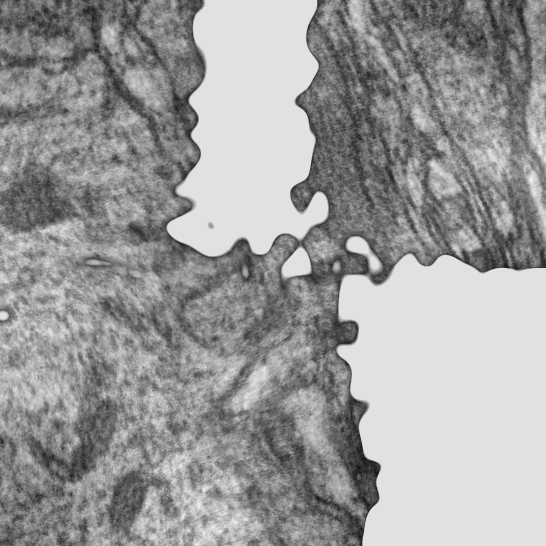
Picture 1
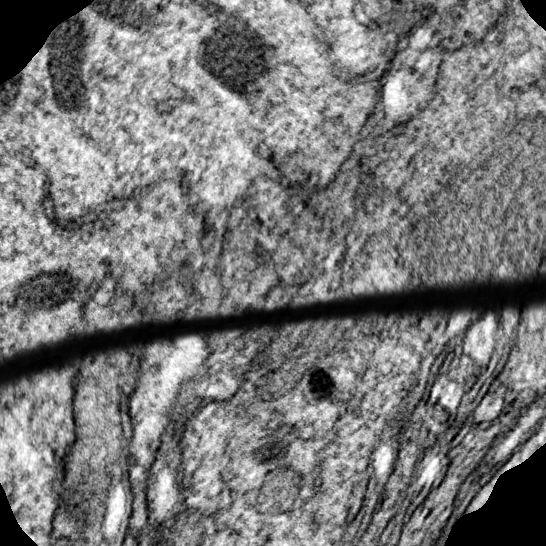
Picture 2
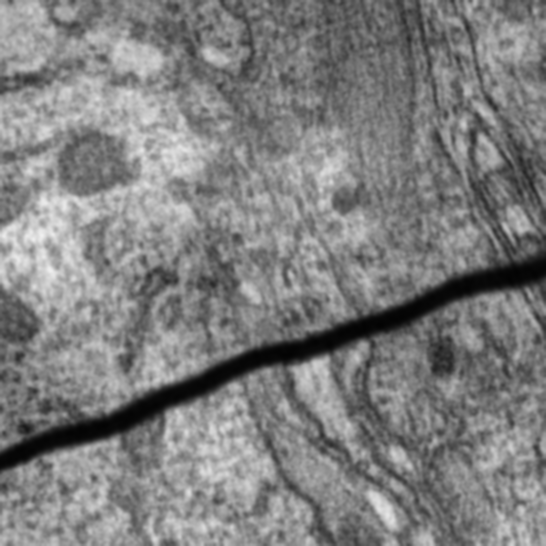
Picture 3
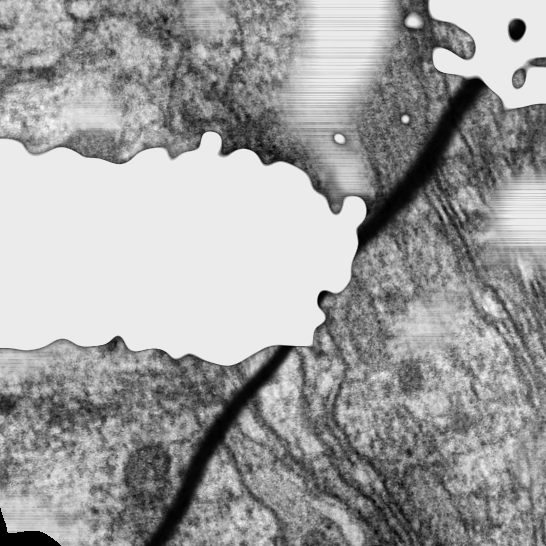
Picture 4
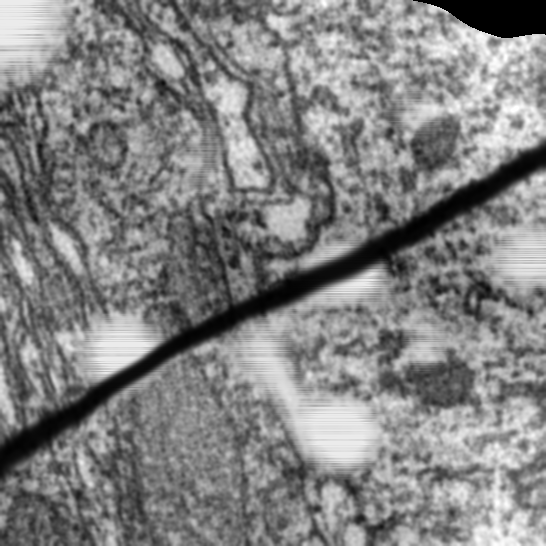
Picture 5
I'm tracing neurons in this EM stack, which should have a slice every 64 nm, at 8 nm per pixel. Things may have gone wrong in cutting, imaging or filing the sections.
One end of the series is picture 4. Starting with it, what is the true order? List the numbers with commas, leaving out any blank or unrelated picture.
4, 3, 2, 1, 5

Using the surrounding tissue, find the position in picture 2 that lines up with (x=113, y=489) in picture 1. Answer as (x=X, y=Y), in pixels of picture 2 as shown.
(x=59, y=266)

